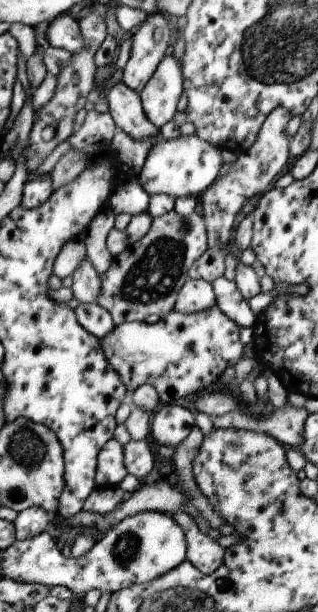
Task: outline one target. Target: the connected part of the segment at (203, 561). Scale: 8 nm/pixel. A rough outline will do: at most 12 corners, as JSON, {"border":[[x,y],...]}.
{"border":[[185,512],[168,513],[185,535],[185,559],[202,574],[222,563],[223,548]]}

